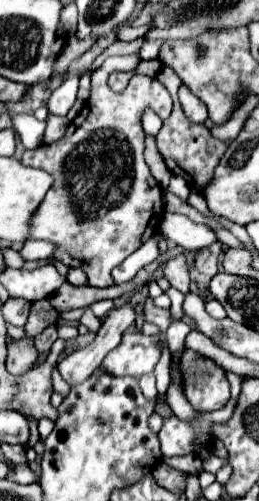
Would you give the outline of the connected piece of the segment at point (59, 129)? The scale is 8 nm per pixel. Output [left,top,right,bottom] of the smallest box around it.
[45,114,69,144]

